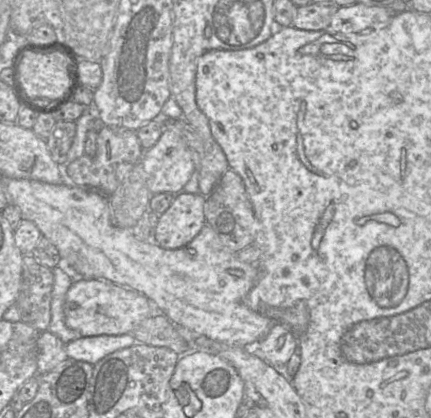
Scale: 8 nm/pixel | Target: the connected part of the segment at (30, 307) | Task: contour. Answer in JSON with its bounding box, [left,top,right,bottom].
[17,255,54,332]

